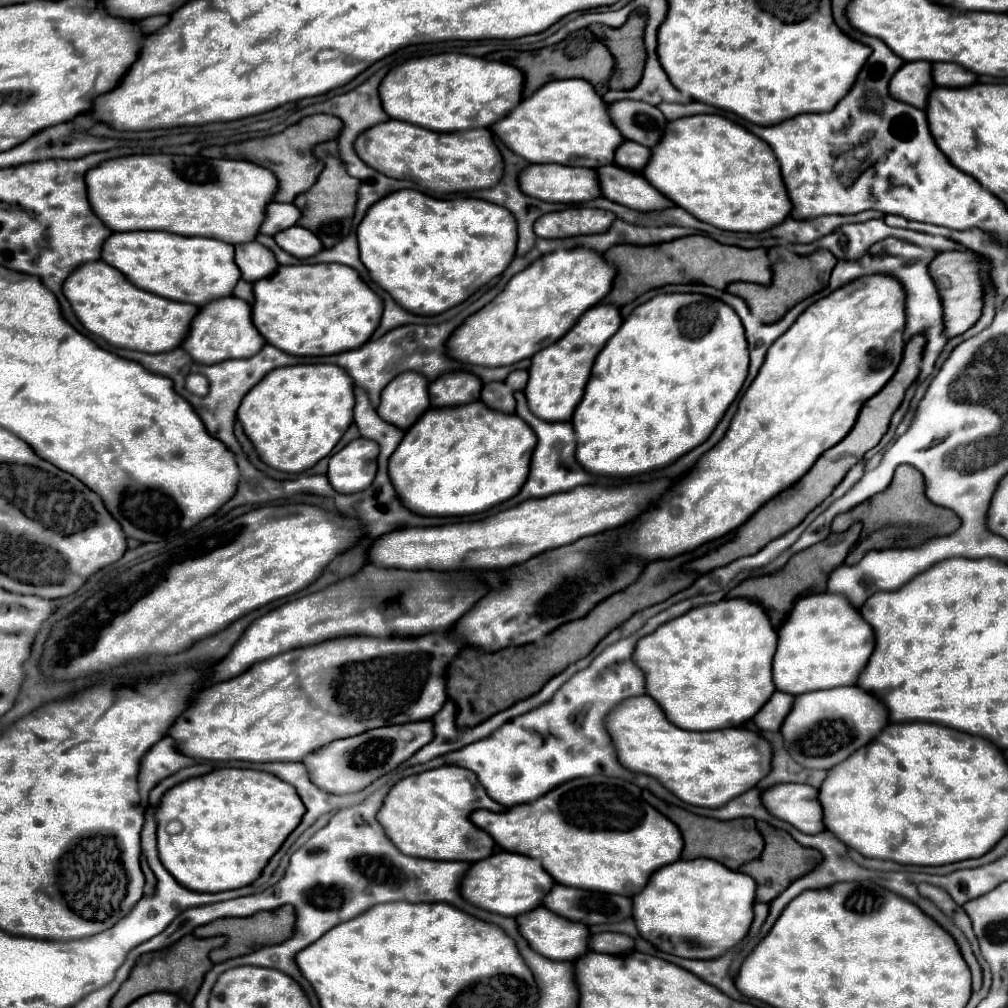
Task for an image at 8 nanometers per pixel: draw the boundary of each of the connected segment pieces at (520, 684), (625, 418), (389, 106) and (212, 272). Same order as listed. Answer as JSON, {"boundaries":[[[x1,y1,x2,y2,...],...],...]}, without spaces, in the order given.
{"boundaries":[[[734,532,728,534,726,538,720,538,708,546,702,546,698,552,682,554,676,558,668,560,656,560,648,564,648,570,644,570,644,578,636,582,636,586,628,586,616,598,610,598,608,602,600,602,588,618,582,618,580,622,568,622,568,626,560,626,560,630,548,634,548,638,542,638,540,642,524,644,524,646,508,646,498,652,482,652,474,648,466,648,464,654,458,658,458,662,450,668,450,680,448,680,448,696,456,702,458,706,458,716,456,722,460,728,466,724,480,724,488,720,492,714,498,714,516,702,534,696,540,692,540,688,556,674,564,672,566,666,574,664,576,660,584,658,586,654,592,652,592,648,616,626,626,622,634,612,648,608,652,604,658,604,662,600,668,600,672,594,688,588,698,574,696,572,682,572,680,568,694,560,696,556,702,556,720,544,728,542,734,538]],[[658,294,652,300,640,304,622,322,620,330,606,342,606,346,598,354,594,368,592,368,592,376,586,384,584,398,576,406,576,412,572,416,572,424,576,430,576,458,578,458,578,462,592,474,620,476,620,478,646,474,646,472,652,472,652,470,658,470,658,468,664,468,664,466,676,462,680,456,684,456,686,452,690,452,698,444,702,444,712,434,712,430,716,428,716,424,720,422,720,418,728,410,728,406,736,400,736,396,746,380,748,364,750,364,750,358,748,358,748,342,744,336,744,326,740,322,738,314,722,300,716,300,716,298,710,298,704,294]],[[446,52,398,64,384,76,378,92,384,112,390,118,434,132,458,132,468,128,488,128,504,118,504,114,520,102,522,82,524,76,514,66]],[[116,232,110,234,102,248,102,260,120,270,132,284,152,294,190,302,208,304,212,298,232,294,240,280,240,270,232,258,232,244,204,236,178,236,170,232]]]}

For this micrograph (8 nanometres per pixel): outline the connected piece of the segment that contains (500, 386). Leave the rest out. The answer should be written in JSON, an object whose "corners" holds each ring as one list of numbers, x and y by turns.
{"corners":[[488,382,482,388,480,394,482,402,494,410,502,410,502,412,514,412,516,408,516,400,512,396,512,390,504,384,504,382]]}

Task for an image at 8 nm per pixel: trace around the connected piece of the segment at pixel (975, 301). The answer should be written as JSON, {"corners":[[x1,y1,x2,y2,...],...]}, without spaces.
{"corners":[[972,250,964,252,942,252,938,254,932,264,932,278,938,284,940,296,944,298,944,324,946,324,946,334,948,336,958,336,970,330,976,320,982,316,982,306,984,306,984,278,982,274,990,274,990,262,984,256,978,256]]}

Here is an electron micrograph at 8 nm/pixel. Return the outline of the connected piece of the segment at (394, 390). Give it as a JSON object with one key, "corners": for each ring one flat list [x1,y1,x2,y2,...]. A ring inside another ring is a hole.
{"corners":[[404,372,384,388,378,414,386,422,408,430,428,408,428,378,420,372]]}

